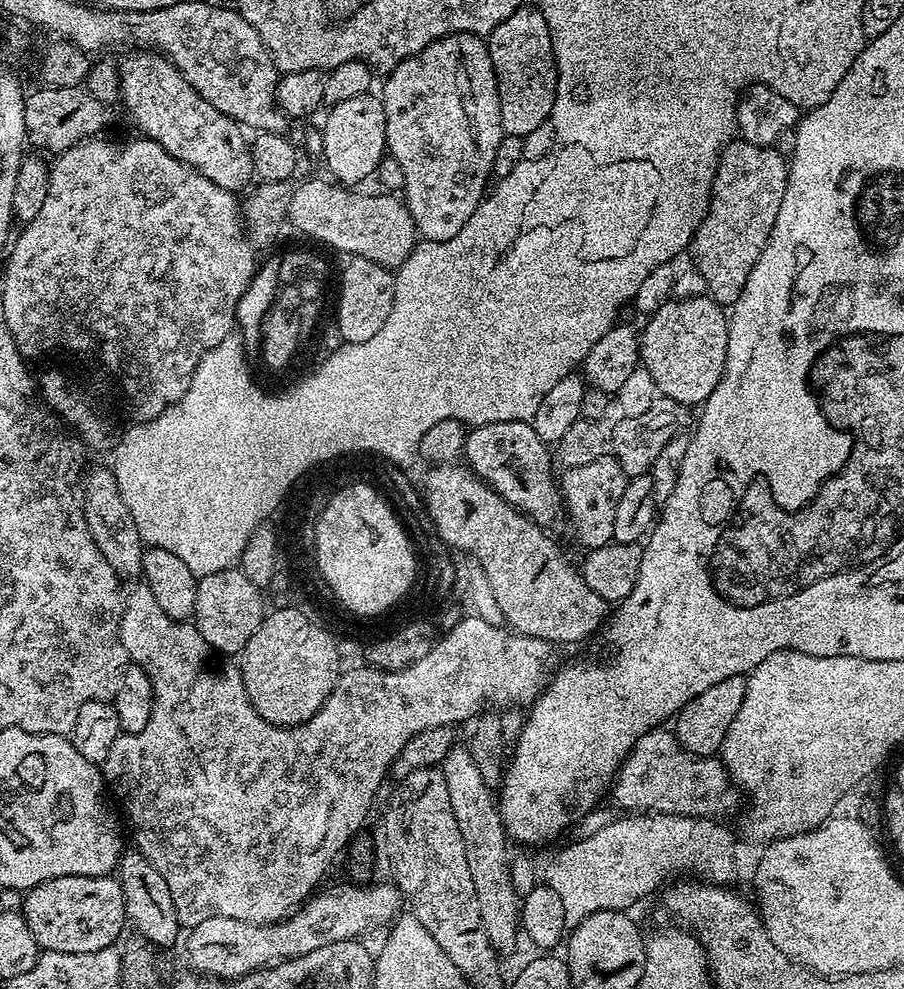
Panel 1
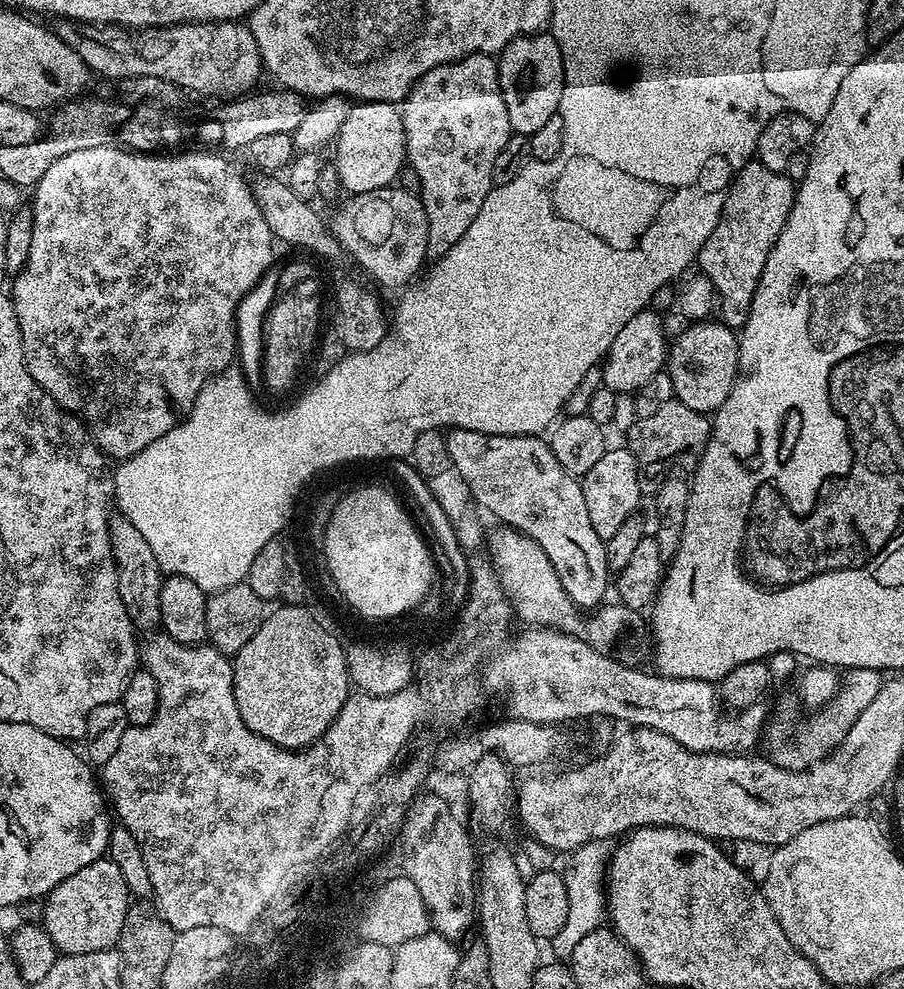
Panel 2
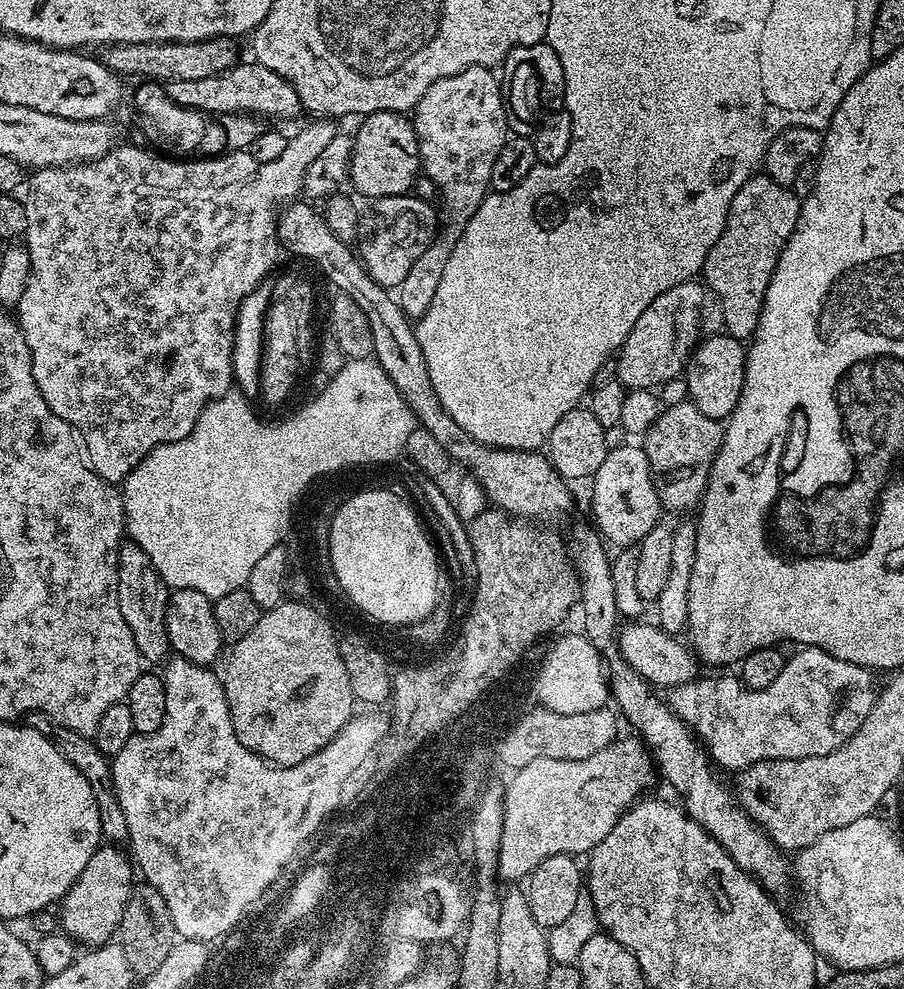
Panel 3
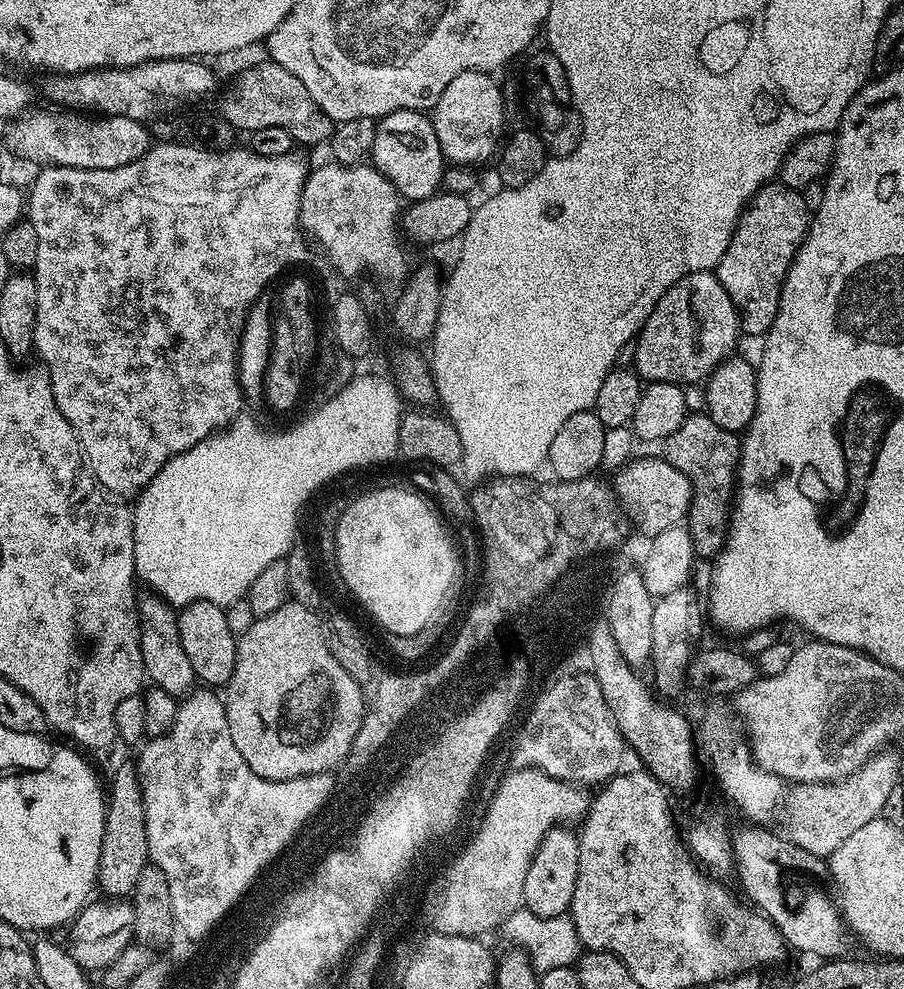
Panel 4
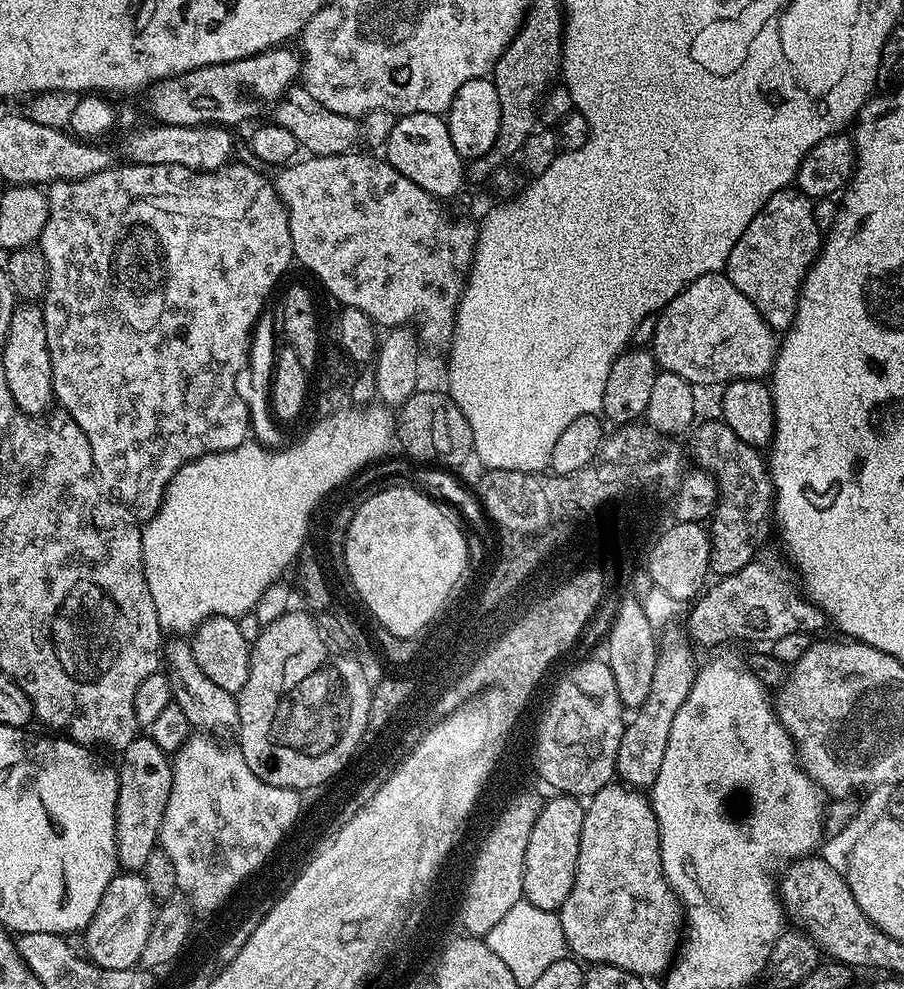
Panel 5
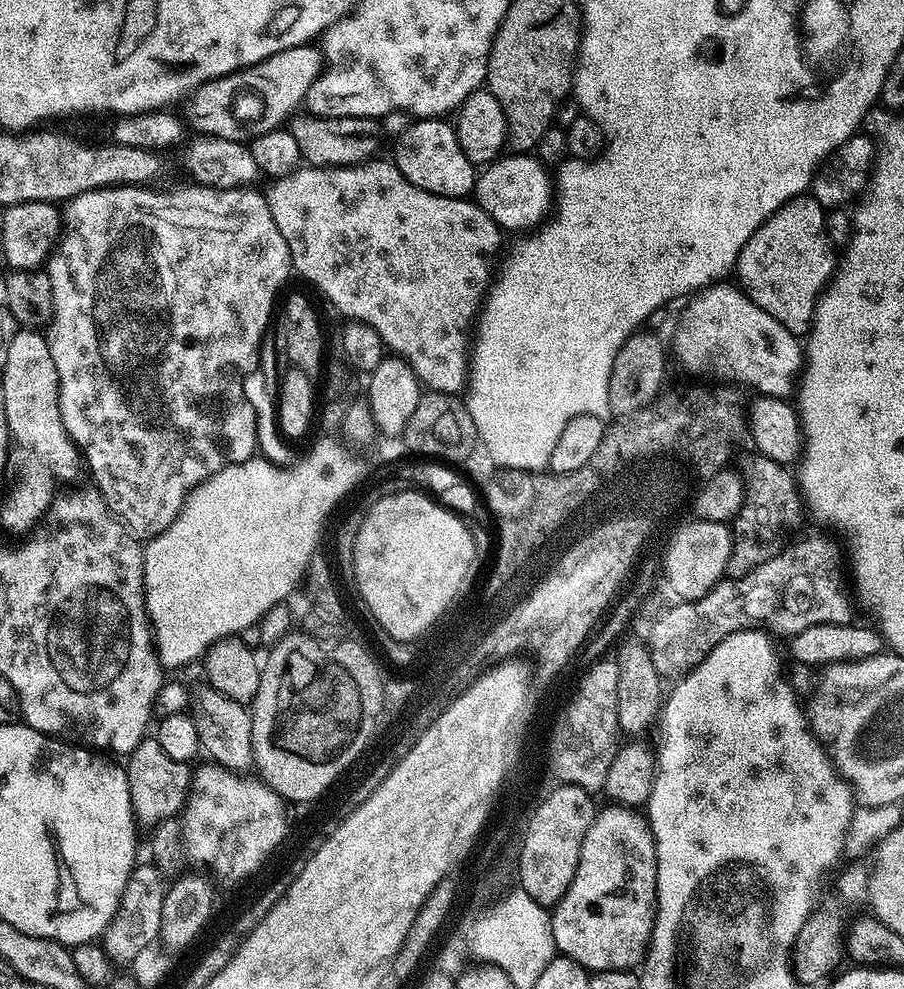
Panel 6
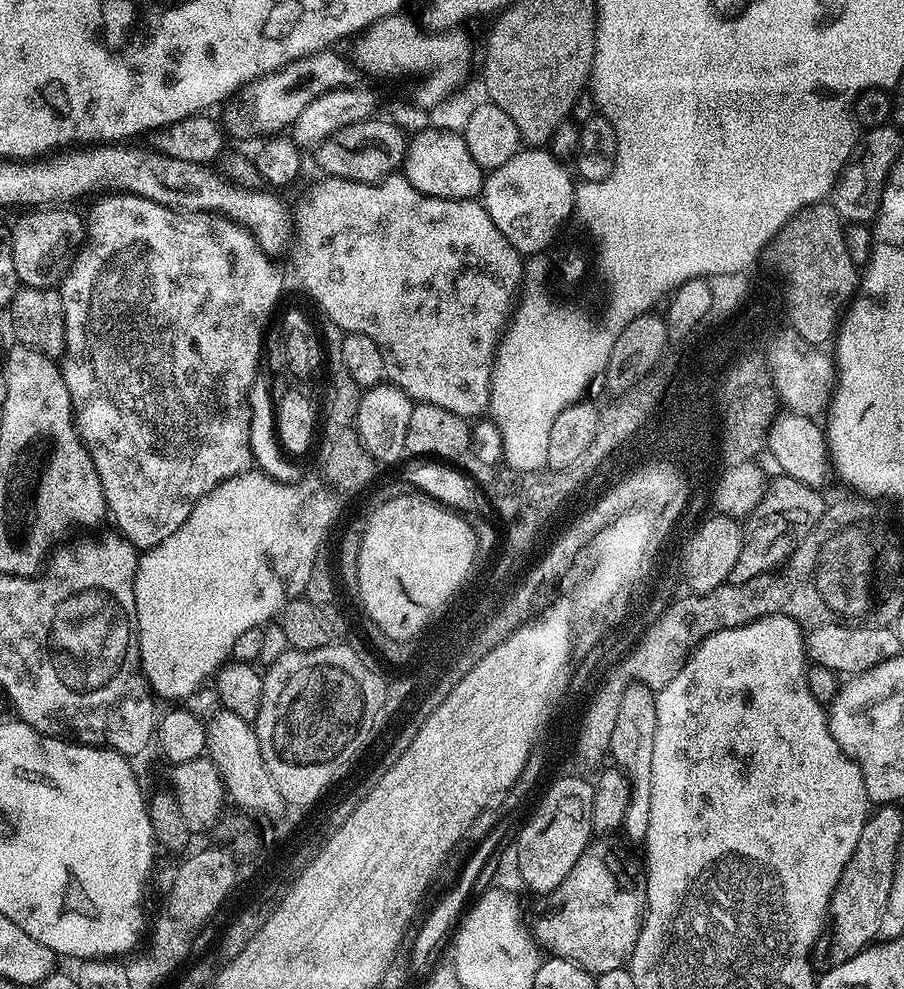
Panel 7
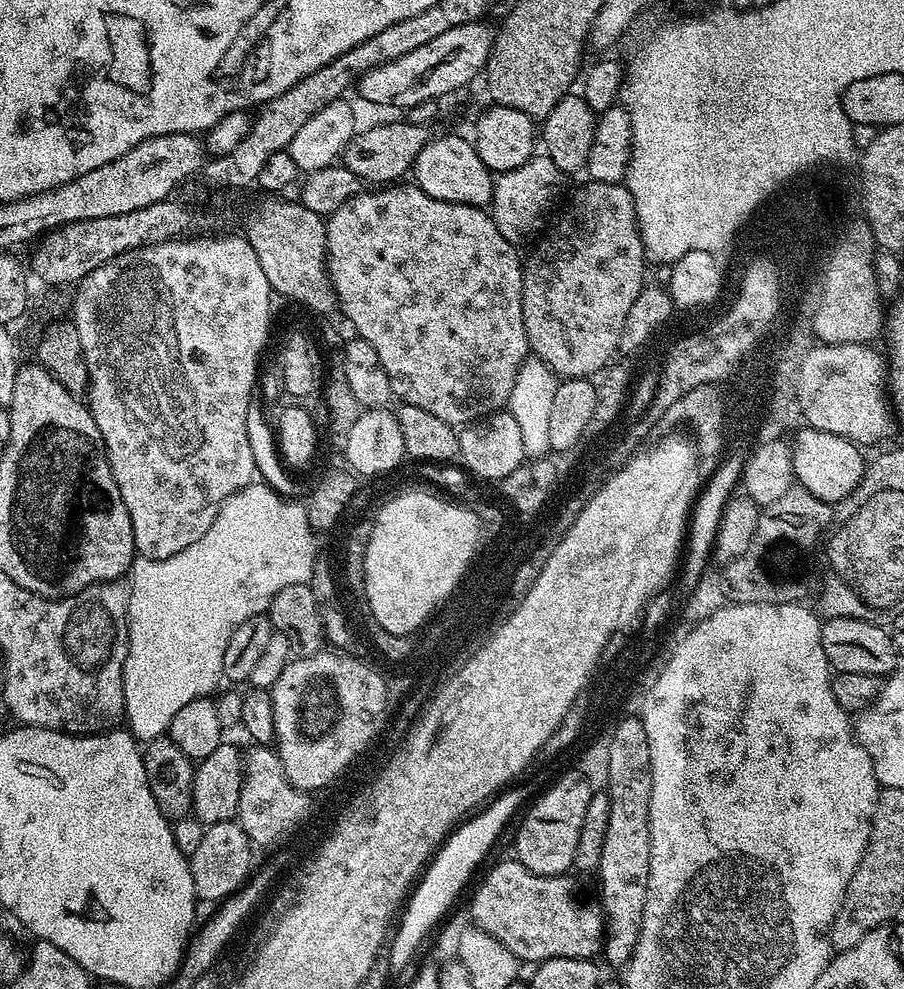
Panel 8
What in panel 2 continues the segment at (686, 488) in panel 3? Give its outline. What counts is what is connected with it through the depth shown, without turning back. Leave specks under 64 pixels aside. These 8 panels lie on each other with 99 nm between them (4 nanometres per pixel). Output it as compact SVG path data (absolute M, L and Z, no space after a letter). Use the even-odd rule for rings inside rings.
M673 398L658 406L650 417L642 417L635 421L632 428L626 432L626 447L645 477L659 477L673 466L684 466L680 464L699 458L708 444L711 433L712 421L705 413L690 410L690 406L682 406L679 400Z

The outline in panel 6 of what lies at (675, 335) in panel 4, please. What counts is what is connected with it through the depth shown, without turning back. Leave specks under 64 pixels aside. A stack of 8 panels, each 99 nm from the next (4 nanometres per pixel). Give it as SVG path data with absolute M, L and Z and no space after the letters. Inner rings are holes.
M717 282L699 289L687 301L684 313L676 324L676 337L672 344L676 347L676 356L692 372L713 372L716 376L726 376L727 381L749 384L761 396L779 396L788 398L797 391L798 377L802 372L802 344L797 336L790 334L782 322L770 318L739 287L731 288L728 282Z

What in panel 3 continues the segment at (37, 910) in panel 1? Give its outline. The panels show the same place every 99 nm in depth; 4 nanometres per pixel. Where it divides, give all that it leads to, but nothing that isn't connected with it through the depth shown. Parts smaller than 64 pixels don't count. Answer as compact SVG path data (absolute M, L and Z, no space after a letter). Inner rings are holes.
M123 847L97 848L90 862L86 862L86 870L82 870L74 886L70 886L63 900L59 901L61 924L59 927L71 936L77 945L88 944L84 946L89 949L109 943L119 933L122 914L126 910L126 902L134 887L132 872L134 876L133 861Z

